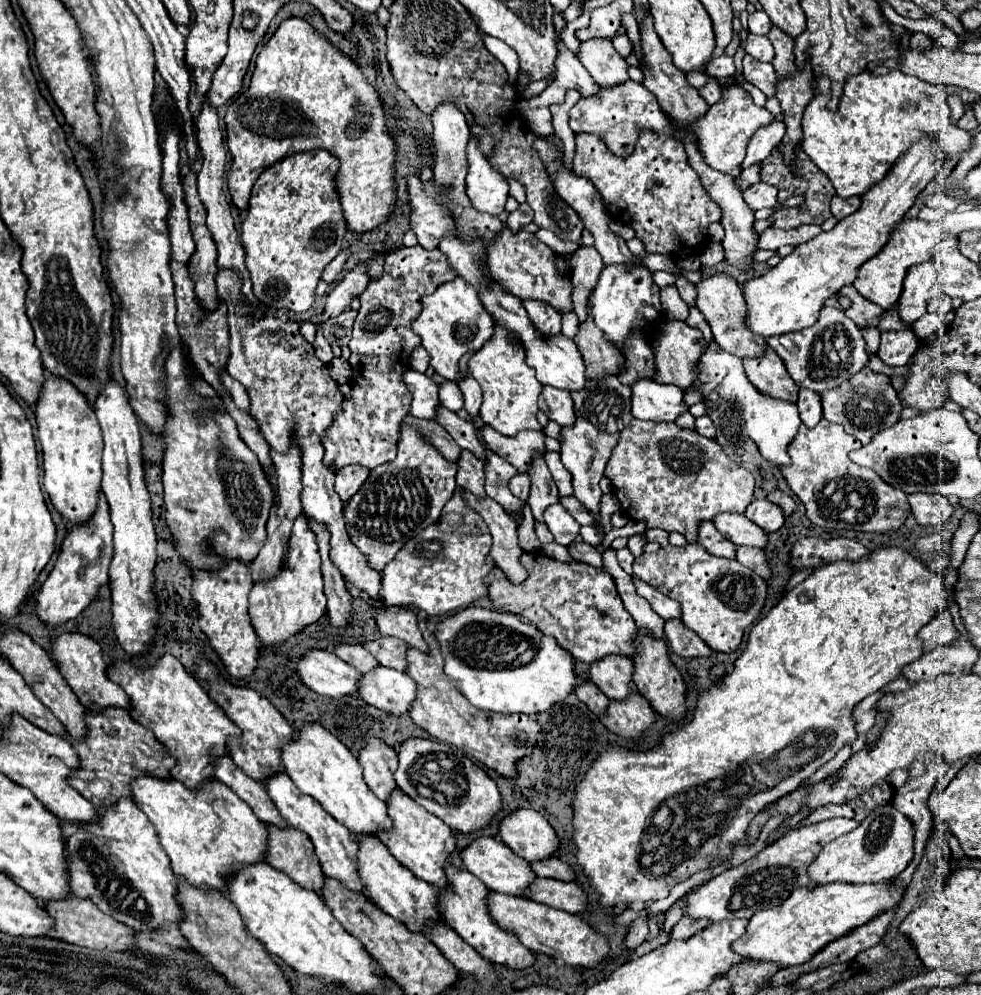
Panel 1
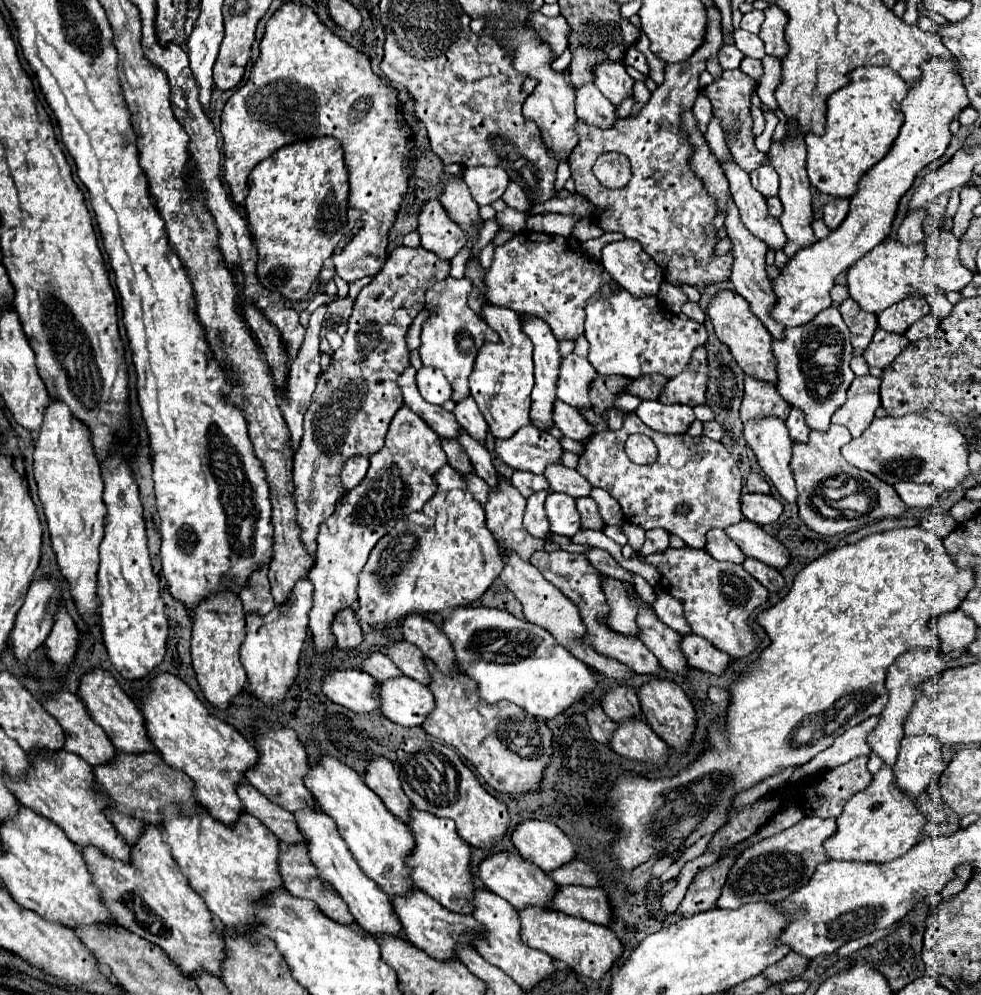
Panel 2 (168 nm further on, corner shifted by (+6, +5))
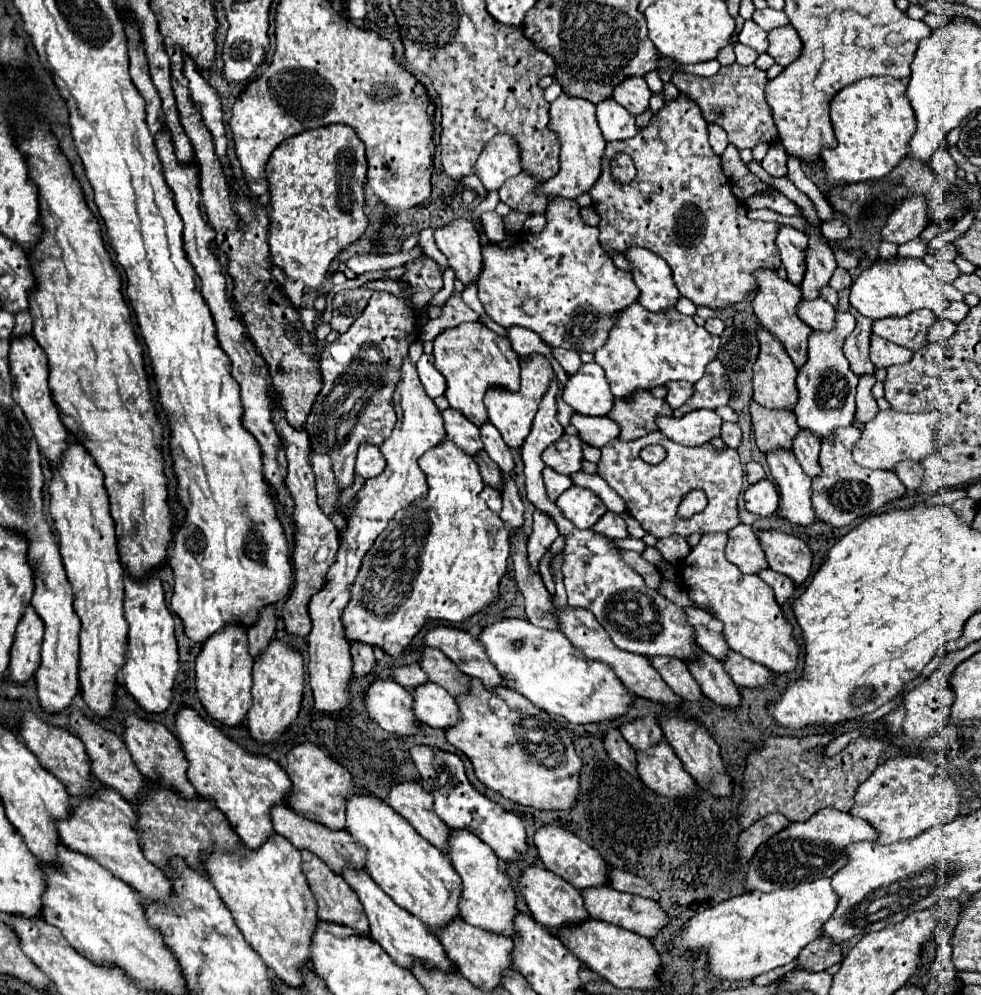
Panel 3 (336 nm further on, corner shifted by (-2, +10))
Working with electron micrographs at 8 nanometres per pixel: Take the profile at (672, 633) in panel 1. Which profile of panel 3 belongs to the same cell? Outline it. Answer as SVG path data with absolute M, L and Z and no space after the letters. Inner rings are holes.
M734 651L728 653L728 659L724 661L724 665L738 687L764 689L764 687L772 685L772 681L774 681L774 673L770 669L766 669L764 665L754 663Z

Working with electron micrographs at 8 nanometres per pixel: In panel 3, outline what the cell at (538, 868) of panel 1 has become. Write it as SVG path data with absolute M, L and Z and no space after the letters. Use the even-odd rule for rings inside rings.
M610 869L610 887L616 891L626 891L626 893L634 893L640 897L650 897L654 901L660 899L658 891L642 877L634 875L634 873L626 873L620 869Z

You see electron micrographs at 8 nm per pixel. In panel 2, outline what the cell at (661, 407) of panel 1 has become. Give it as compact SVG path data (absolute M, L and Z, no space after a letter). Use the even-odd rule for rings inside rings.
M642 400L636 414L648 426L664 434L686 432L694 422L692 406L686 404L662 404L660 400Z

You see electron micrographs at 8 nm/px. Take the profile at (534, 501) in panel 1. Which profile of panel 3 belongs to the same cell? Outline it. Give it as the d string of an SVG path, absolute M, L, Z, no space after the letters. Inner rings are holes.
M536 511L534 513L534 531L528 537L528 563L534 573L540 573L538 571L540 559L550 549L550 545L556 537L558 537L558 529L554 529L554 521L550 521L550 517L546 517L544 513Z

